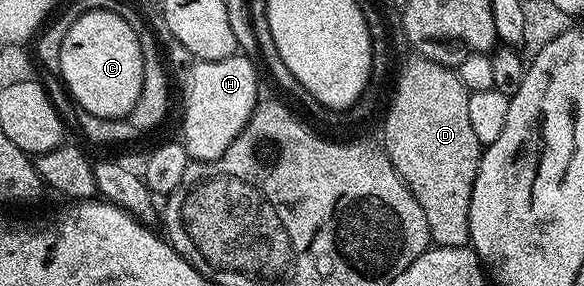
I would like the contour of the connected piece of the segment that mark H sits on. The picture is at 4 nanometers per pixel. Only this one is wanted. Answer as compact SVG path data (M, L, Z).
M235 53L220 61L207 59L195 62L190 71L190 92L186 95L186 112L182 115L180 142L194 161L219 159L232 141L246 127L260 102L259 68L248 57Z

